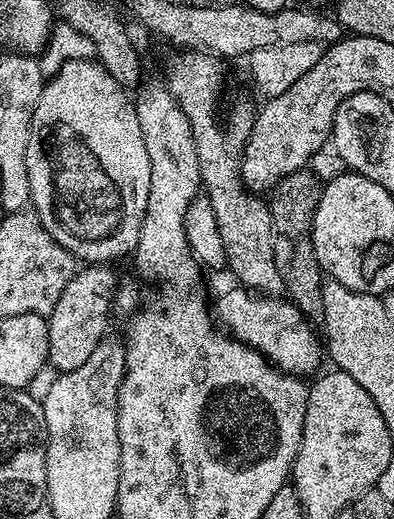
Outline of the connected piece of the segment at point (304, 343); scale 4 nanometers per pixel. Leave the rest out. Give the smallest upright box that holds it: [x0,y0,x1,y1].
[214,288,322,379]

